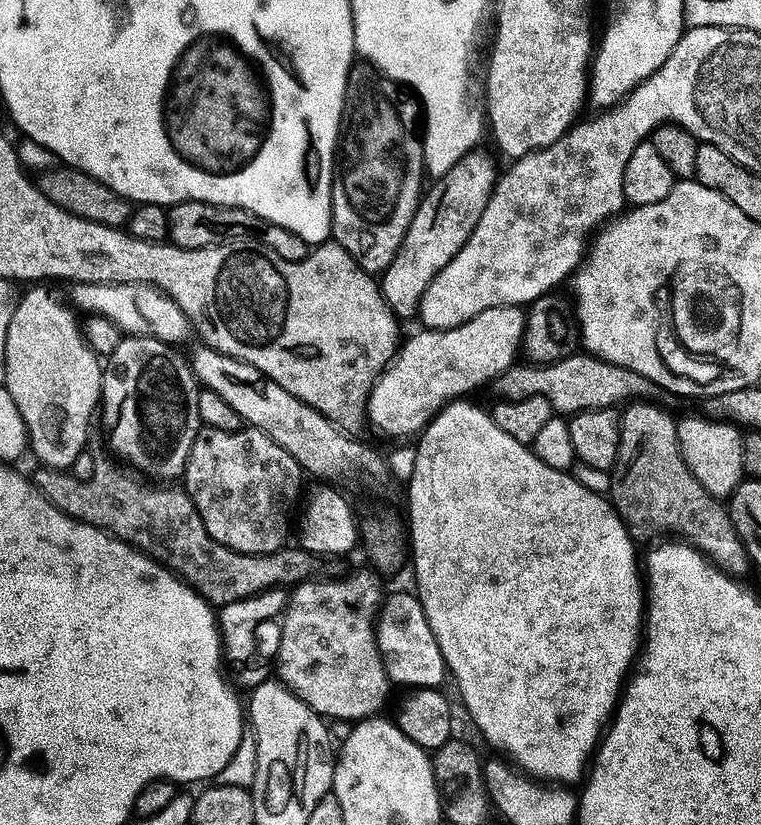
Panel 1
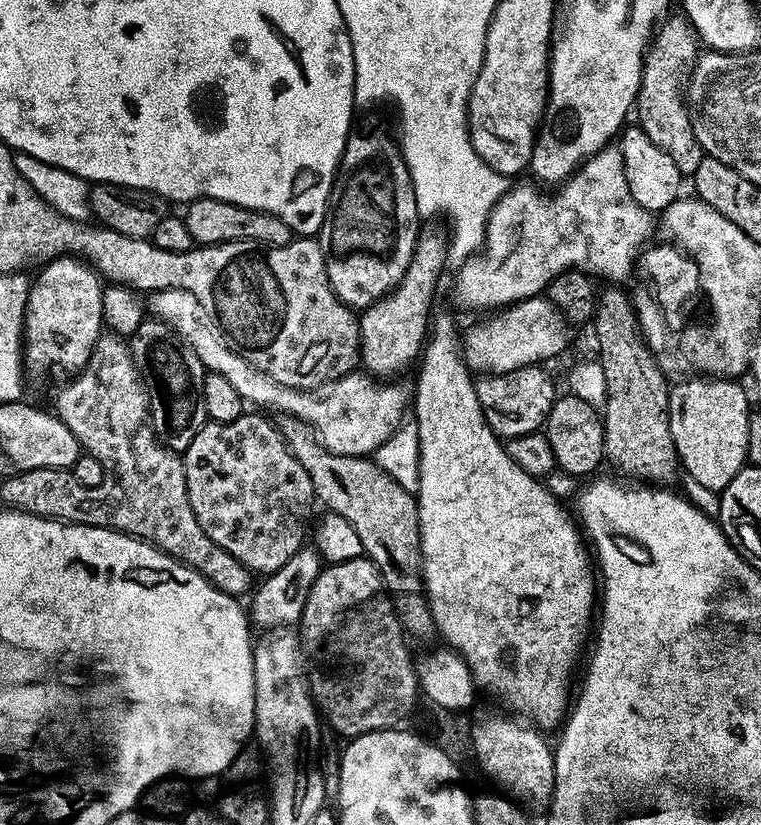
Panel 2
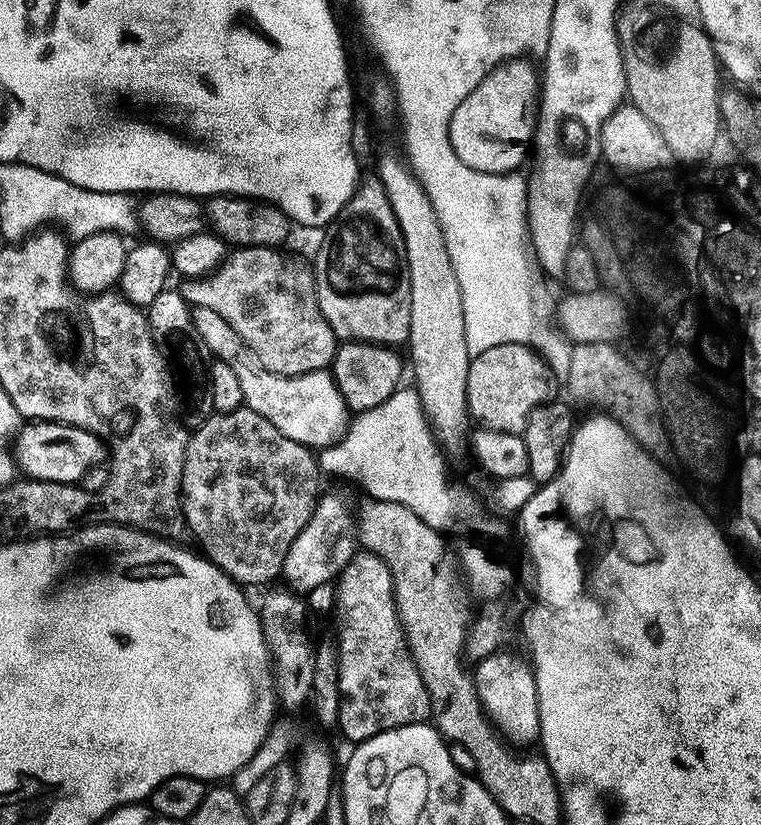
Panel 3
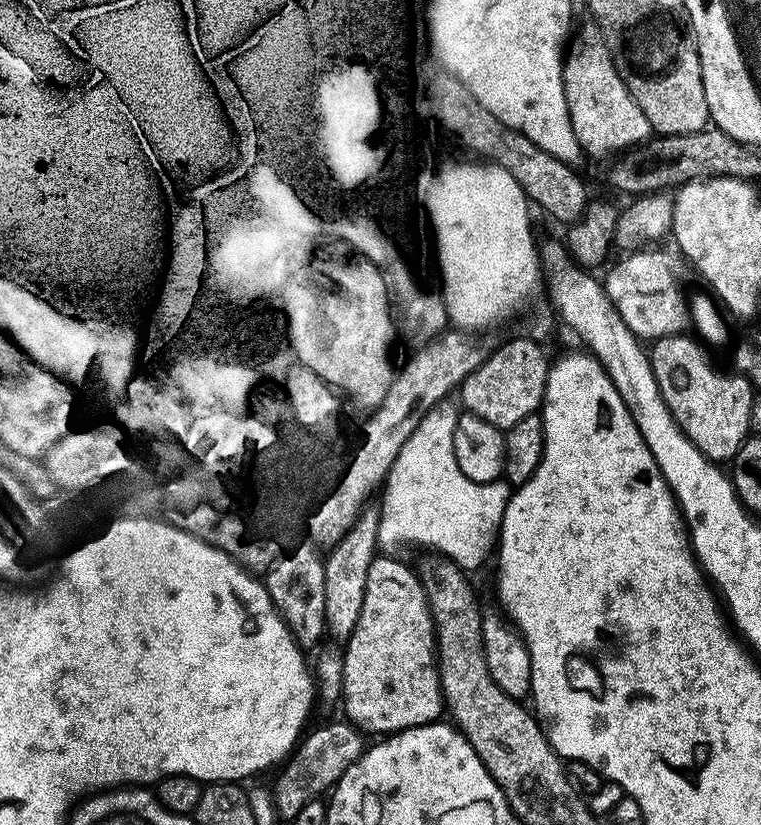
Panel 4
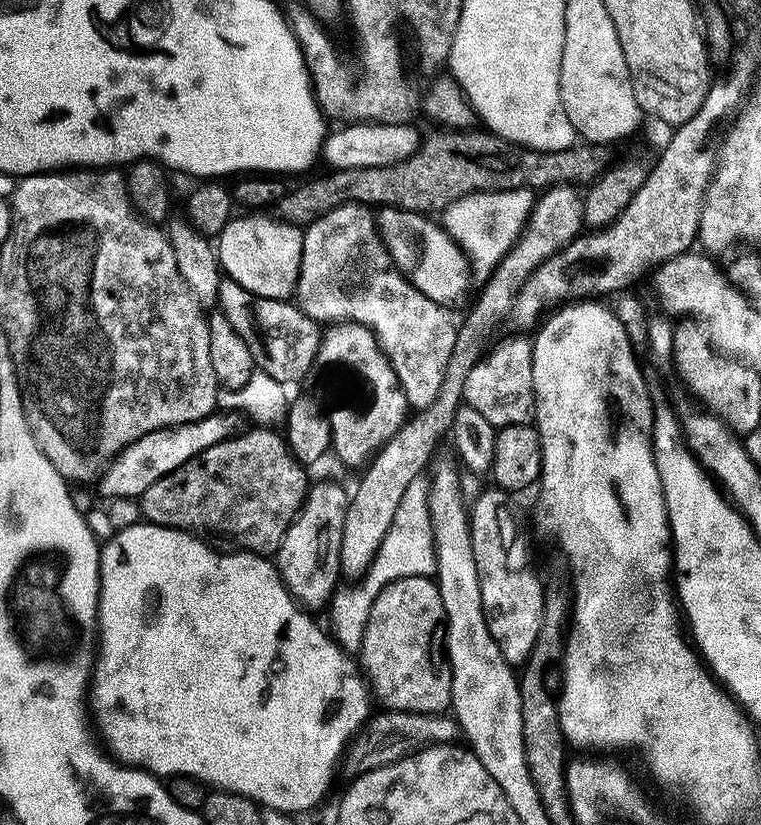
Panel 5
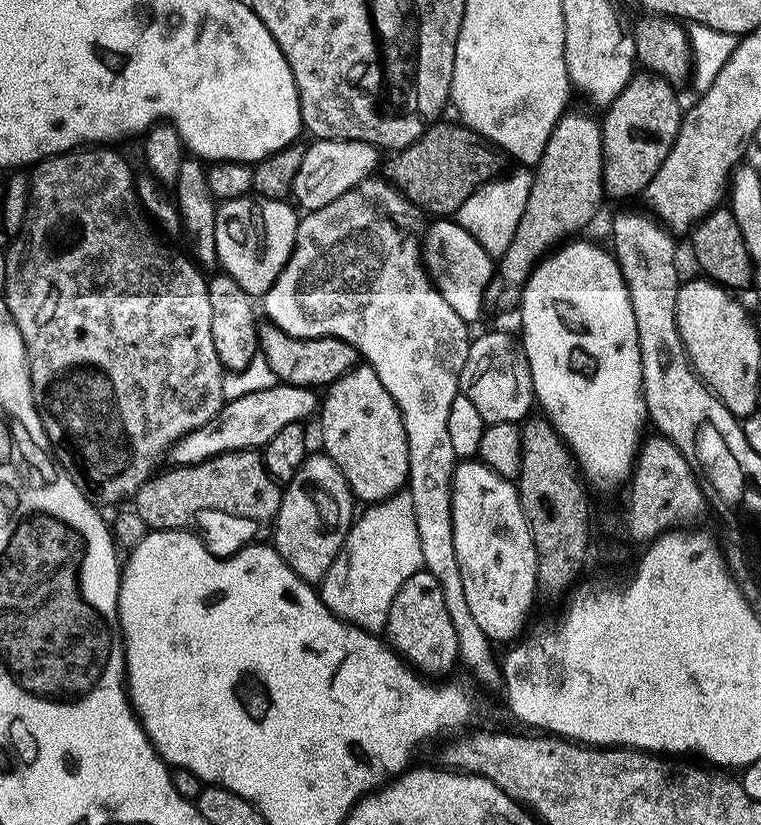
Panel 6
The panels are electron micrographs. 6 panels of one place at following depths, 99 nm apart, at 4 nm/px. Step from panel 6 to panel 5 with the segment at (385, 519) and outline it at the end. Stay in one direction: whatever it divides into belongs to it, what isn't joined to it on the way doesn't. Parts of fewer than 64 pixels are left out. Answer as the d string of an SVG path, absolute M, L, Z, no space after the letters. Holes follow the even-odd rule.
M414 486L408 491L406 498L402 498L402 506L398 506L394 524L386 534L364 579L351 586L341 587L333 596L330 605L330 613L332 612L330 632L335 643L349 654L361 651L364 648L364 635L368 632L368 620L372 616L372 608L380 603L382 590L386 590L386 586L402 579L403 576L432 578L435 575L436 543L432 537L432 522L428 519L427 493L423 487L420 489L420 486Z

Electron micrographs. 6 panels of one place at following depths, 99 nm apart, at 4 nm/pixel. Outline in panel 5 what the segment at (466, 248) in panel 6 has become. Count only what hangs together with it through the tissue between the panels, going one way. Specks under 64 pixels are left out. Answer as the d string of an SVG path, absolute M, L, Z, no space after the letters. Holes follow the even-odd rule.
M381 207L378 212L378 227L384 244L392 254L395 267L408 277L408 281L430 302L445 310L452 310L468 296L472 288L474 269L460 243L448 233L443 223L436 224L431 215L422 212L404 212L400 208Z

